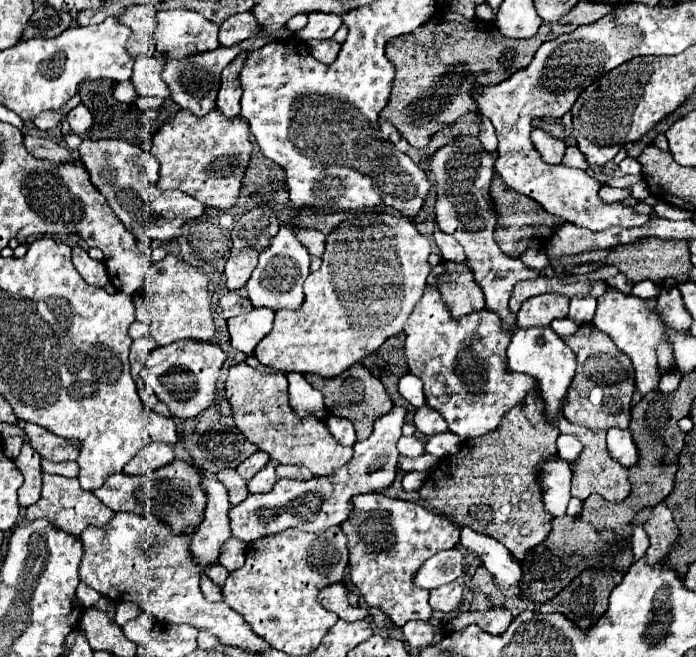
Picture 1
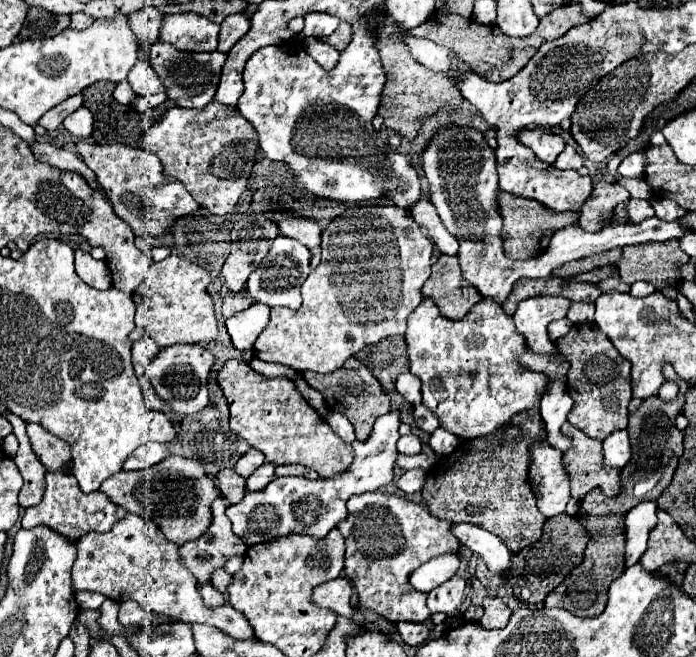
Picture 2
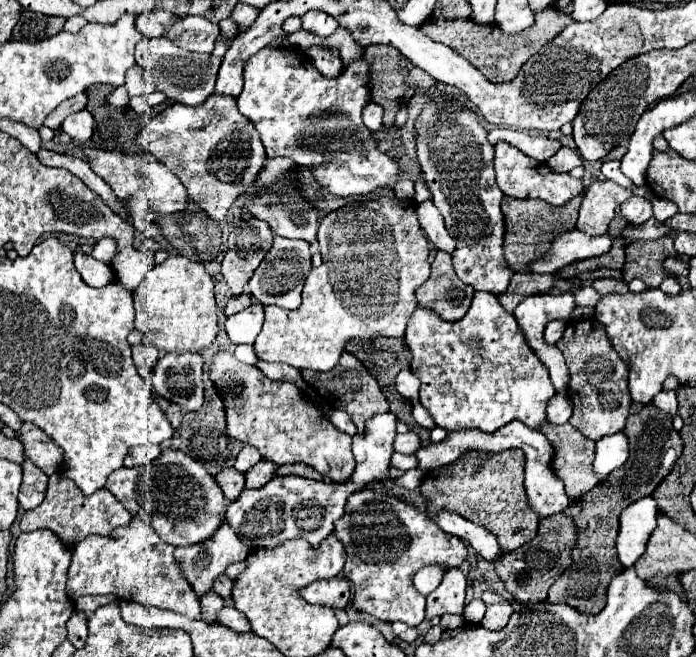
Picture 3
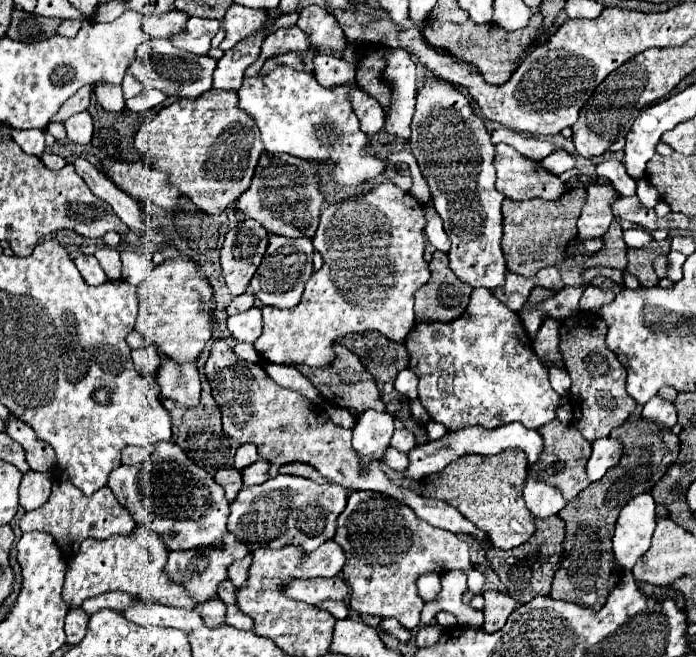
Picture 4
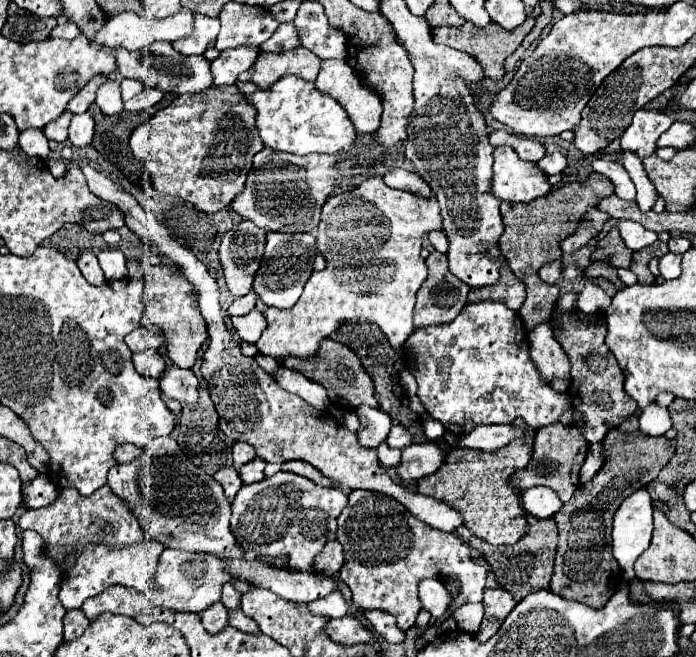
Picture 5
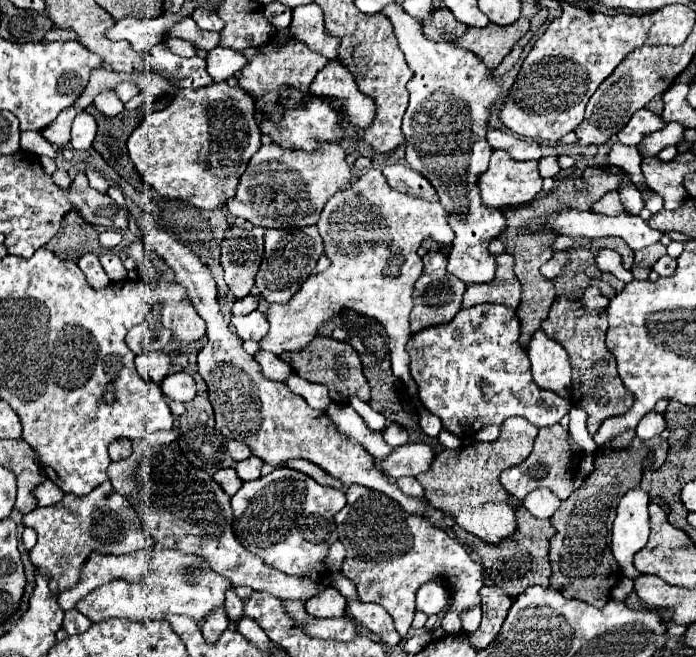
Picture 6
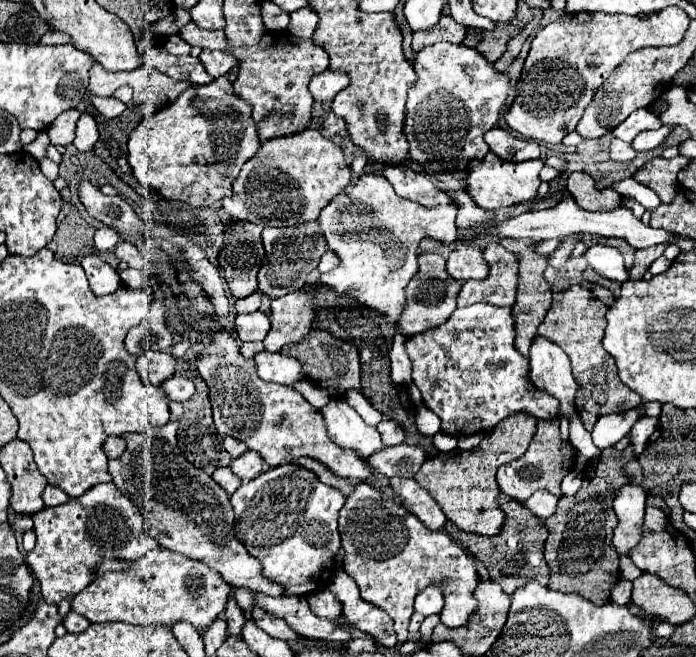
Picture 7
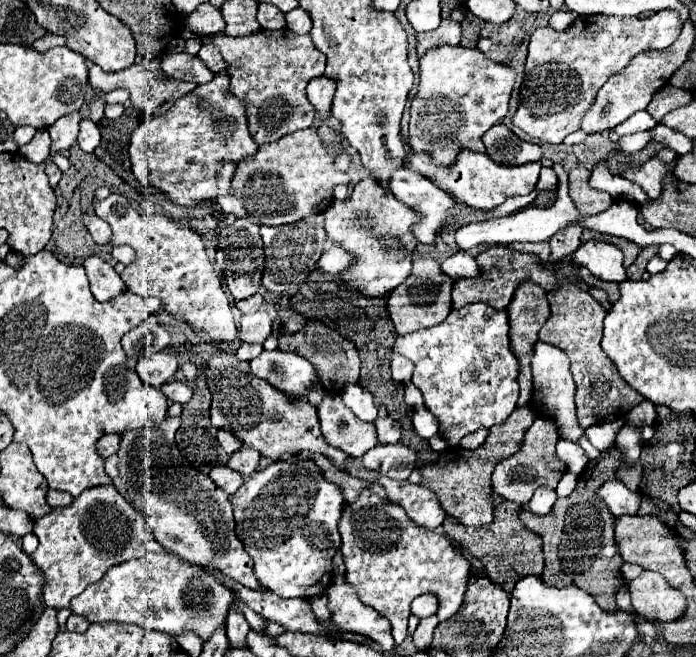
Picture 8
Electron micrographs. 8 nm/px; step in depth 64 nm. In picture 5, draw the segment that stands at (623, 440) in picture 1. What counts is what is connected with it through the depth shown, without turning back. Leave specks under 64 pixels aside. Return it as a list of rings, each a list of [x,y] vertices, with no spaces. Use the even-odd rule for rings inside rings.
[[[598,442],[598,444],[592,444],[590,450],[588,450],[588,456],[582,464],[582,470],[580,470],[580,482],[588,482],[598,470],[600,470],[600,464],[604,460],[604,444]]]

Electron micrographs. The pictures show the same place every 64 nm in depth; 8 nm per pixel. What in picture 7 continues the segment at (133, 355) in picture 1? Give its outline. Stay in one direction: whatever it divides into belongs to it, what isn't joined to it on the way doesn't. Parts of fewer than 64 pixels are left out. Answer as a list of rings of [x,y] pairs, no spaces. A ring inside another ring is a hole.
[[[146,352],[138,358],[140,376],[152,386],[160,386],[164,380],[172,378],[178,366],[178,360],[168,352]]]

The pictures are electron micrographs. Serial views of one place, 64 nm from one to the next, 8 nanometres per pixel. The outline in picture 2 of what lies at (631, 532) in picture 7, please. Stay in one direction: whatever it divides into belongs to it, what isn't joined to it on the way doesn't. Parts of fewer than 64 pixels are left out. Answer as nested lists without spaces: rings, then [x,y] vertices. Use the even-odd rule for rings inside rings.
[[[640,502],[624,516],[626,526],[626,546],[624,546],[624,560],[626,566],[634,566],[646,550],[648,534],[656,526],[656,502]]]

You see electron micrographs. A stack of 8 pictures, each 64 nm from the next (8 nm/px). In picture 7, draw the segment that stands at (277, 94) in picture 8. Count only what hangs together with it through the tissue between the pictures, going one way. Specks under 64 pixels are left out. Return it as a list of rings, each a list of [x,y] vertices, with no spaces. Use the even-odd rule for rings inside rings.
[[[188,22],[178,34],[190,46],[200,48],[218,48],[224,50],[238,60],[238,76],[232,82],[236,94],[244,98],[252,106],[252,118],[258,128],[260,140],[272,140],[278,136],[288,136],[304,130],[308,126],[308,118],[312,118],[314,100],[308,92],[308,82],[312,76],[324,72],[328,68],[328,54],[314,46],[310,40],[302,40],[282,33],[267,32],[256,46],[228,46],[228,38],[222,30],[200,30],[192,22]]]

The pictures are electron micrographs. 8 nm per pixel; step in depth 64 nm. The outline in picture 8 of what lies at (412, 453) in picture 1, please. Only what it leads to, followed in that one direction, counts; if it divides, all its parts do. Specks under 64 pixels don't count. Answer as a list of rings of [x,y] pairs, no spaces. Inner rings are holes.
[[[376,418],[376,432],[380,444],[396,444],[400,440],[400,424],[392,418]]]

